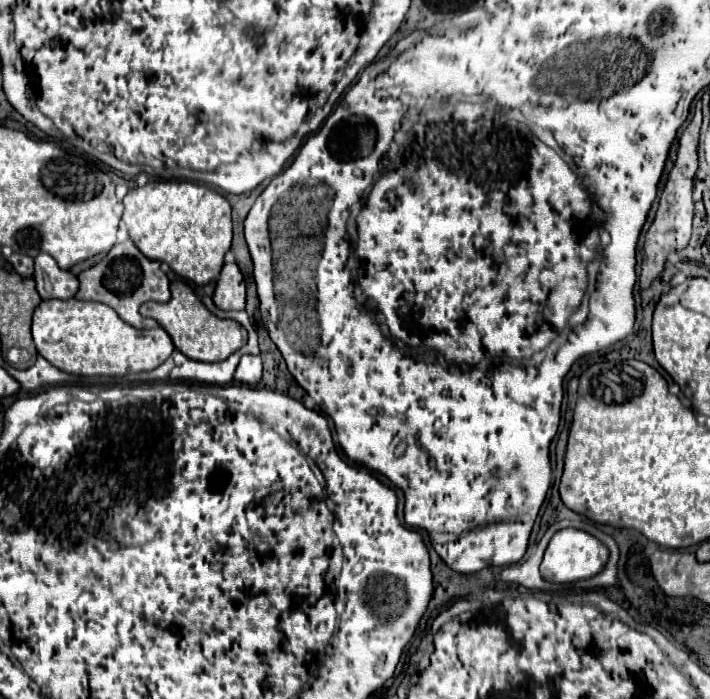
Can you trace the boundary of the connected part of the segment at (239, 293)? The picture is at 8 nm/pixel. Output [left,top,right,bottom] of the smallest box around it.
[212,262,246,310]

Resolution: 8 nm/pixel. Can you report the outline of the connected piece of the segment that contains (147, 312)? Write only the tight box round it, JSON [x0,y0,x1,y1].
[140,280,248,362]

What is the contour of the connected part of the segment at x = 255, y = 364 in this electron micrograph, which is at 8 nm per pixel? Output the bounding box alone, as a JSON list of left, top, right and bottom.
[234,356,262,386]

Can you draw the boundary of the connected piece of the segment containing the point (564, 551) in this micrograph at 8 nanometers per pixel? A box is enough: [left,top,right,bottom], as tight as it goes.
[540,528,608,584]

